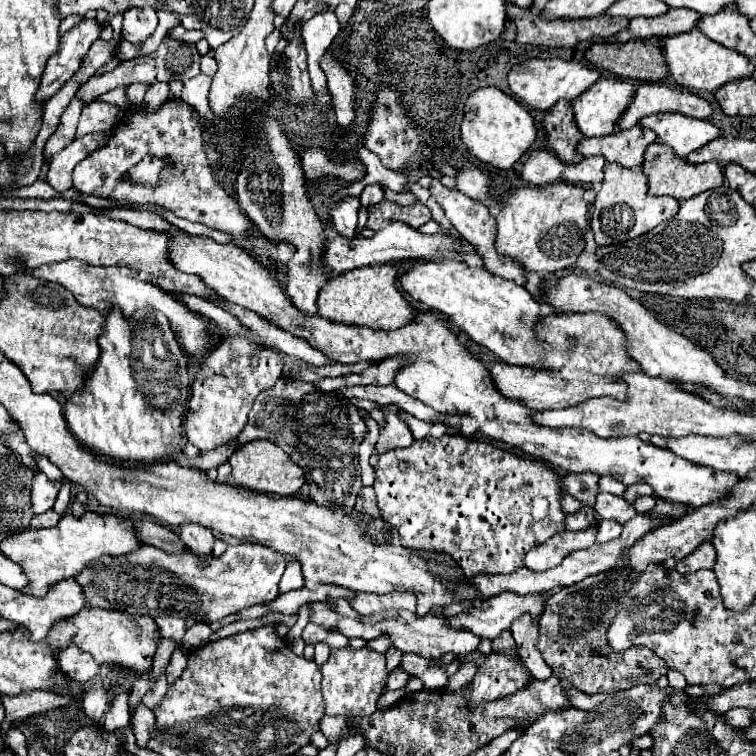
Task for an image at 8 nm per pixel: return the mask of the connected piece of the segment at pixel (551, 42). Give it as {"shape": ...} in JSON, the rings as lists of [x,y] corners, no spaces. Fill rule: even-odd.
{"shape":[[[508,4],[508,16],[510,20],[516,24],[516,42],[520,44],[530,44],[530,46],[546,46],[546,48],[574,48],[578,42],[586,42],[586,40],[594,40],[594,38],[610,38],[614,34],[618,34],[620,30],[628,28],[630,18],[612,18],[608,14],[602,14],[598,18],[590,18],[590,20],[552,20],[546,22],[542,18],[538,18],[540,14],[536,14],[532,8],[524,10],[518,8],[516,4]]]}

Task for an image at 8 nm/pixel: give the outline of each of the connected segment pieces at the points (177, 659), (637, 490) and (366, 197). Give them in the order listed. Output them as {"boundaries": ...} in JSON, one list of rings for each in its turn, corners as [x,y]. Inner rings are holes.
{"boundaries":[[[[177,648],[172,655],[166,668],[166,677],[169,685],[173,684],[179,678],[182,671],[186,668],[188,661],[187,653],[181,649]]],[[[636,483],[631,485],[628,490],[626,490],[626,494],[624,494],[624,500],[628,502],[628,504],[632,504],[636,498],[640,496],[651,496],[653,495],[654,490],[650,485],[646,483]]],[[[370,184],[370,186],[366,186],[366,188],[362,190],[362,194],[360,194],[362,206],[372,206],[372,204],[378,204],[378,202],[382,202],[382,200],[384,200],[384,190],[382,190],[380,184]]]]}

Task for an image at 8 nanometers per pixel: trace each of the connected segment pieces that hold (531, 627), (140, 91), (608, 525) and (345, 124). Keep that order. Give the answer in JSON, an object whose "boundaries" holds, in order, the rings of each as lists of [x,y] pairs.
{"boundaries":[[[[524,614],[512,622],[510,632],[516,640],[518,654],[522,662],[528,666],[528,670],[532,672],[532,676],[540,680],[544,680],[546,676],[550,678],[552,670],[544,662],[542,654],[538,654],[538,620],[530,614]]],[[[132,84],[132,86],[128,86],[128,98],[130,98],[130,102],[136,104],[136,106],[142,104],[146,90],[148,90],[148,84]]],[[[602,522],[598,526],[598,534],[596,534],[596,544],[618,538],[618,534],[622,532],[622,526],[618,522]]],[[[326,52],[320,58],[320,68],[326,74],[328,90],[332,94],[332,108],[336,112],[336,124],[340,130],[348,130],[354,124],[354,82],[346,68],[330,54]]]]}

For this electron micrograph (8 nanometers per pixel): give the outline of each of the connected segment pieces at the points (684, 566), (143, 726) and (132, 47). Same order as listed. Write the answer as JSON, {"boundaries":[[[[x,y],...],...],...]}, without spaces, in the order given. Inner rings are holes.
{"boundaries":[[[[702,542],[702,546],[698,546],[690,556],[686,556],[684,560],[680,560],[676,564],[676,570],[682,574],[692,574],[702,568],[712,568],[714,558],[716,558],[716,554],[714,554],[712,542]]],[[[142,702],[136,704],[134,710],[130,710],[130,724],[134,728],[138,746],[146,746],[146,740],[150,738],[150,730],[154,728],[154,714],[150,708],[146,708]]],[[[120,42],[118,44],[118,50],[114,50],[114,56],[124,62],[124,60],[130,60],[138,54],[138,44],[130,44],[130,42]]]]}

